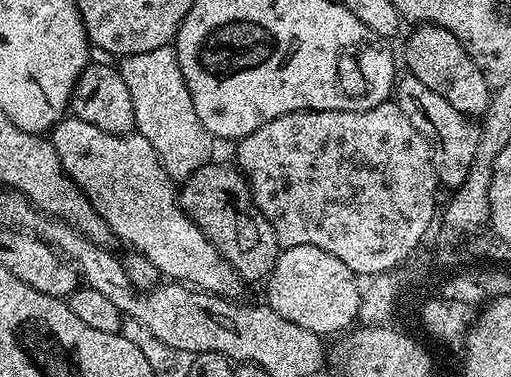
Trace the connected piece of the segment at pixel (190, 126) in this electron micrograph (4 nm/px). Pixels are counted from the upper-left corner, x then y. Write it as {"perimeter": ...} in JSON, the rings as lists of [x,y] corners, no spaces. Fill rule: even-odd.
{"perimeter":[[[171,45],[120,58],[118,69],[122,80],[126,80],[126,88],[130,88],[130,100],[134,100],[136,130],[150,140],[160,163],[173,180],[186,179],[211,162],[229,161],[229,143],[196,126],[198,112],[194,112],[194,100],[190,100],[186,80],[182,80],[182,68],[178,68],[178,56]]]}

